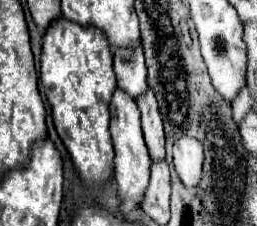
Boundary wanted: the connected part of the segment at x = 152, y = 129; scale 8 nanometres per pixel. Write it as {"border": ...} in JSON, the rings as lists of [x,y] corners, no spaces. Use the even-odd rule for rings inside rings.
{"border":[[[147,86],[147,92],[141,94],[141,100],[137,100],[141,110],[141,124],[145,142],[149,148],[149,154],[155,160],[165,158],[165,134],[163,134],[163,122],[157,106],[157,98],[153,96],[153,90]]]}

